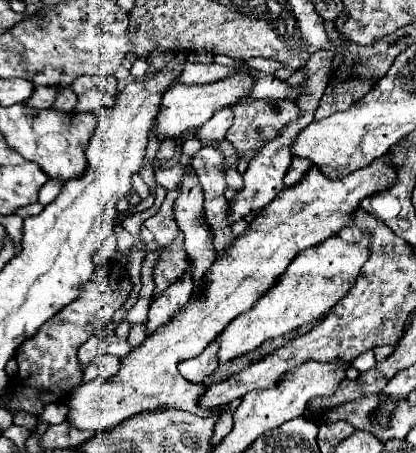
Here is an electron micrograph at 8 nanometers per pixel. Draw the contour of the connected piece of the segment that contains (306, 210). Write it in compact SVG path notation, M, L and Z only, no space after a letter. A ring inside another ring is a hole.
M386 156L374 160L370 166L356 170L348 176L330 180L326 178L320 170L312 168L308 170L306 178L302 178L302 182L298 182L292 188L284 188L266 208L262 214L256 216L256 220L250 224L250 228L236 238L234 246L222 254L222 258L218 256L218 260L214 262L214 266L210 268L210 274L206 274L206 290L204 290L204 300L198 298L190 298L190 302L186 304L186 310L182 310L174 320L170 320L166 326L162 326L162 330L158 328L152 336L148 336L142 346L134 352L130 352L128 356L124 356L120 360L120 372L110 378L108 382L88 382L84 386L78 386L72 396L68 398L68 420L74 428L78 430L90 430L94 434L114 428L116 424L120 424L122 420L138 414L138 412L150 412L150 410L184 410L190 414L198 414L204 416L206 414L224 414L230 410L230 406L220 406L220 408L200 408L198 406L198 398L206 392L206 386L196 386L188 380L184 380L178 372L178 363L182 360L196 357L202 353L206 342L214 340L238 314L250 310L256 300L278 280L278 276L286 270L286 266L294 260L294 256L304 250L310 248L314 244L320 244L322 240L336 236L340 232L340 228L348 226L352 222L352 214L356 212L356 208L360 206L360 200L364 200L366 196L376 194L378 190L386 190L390 184L394 182L394 168L386 162Z

